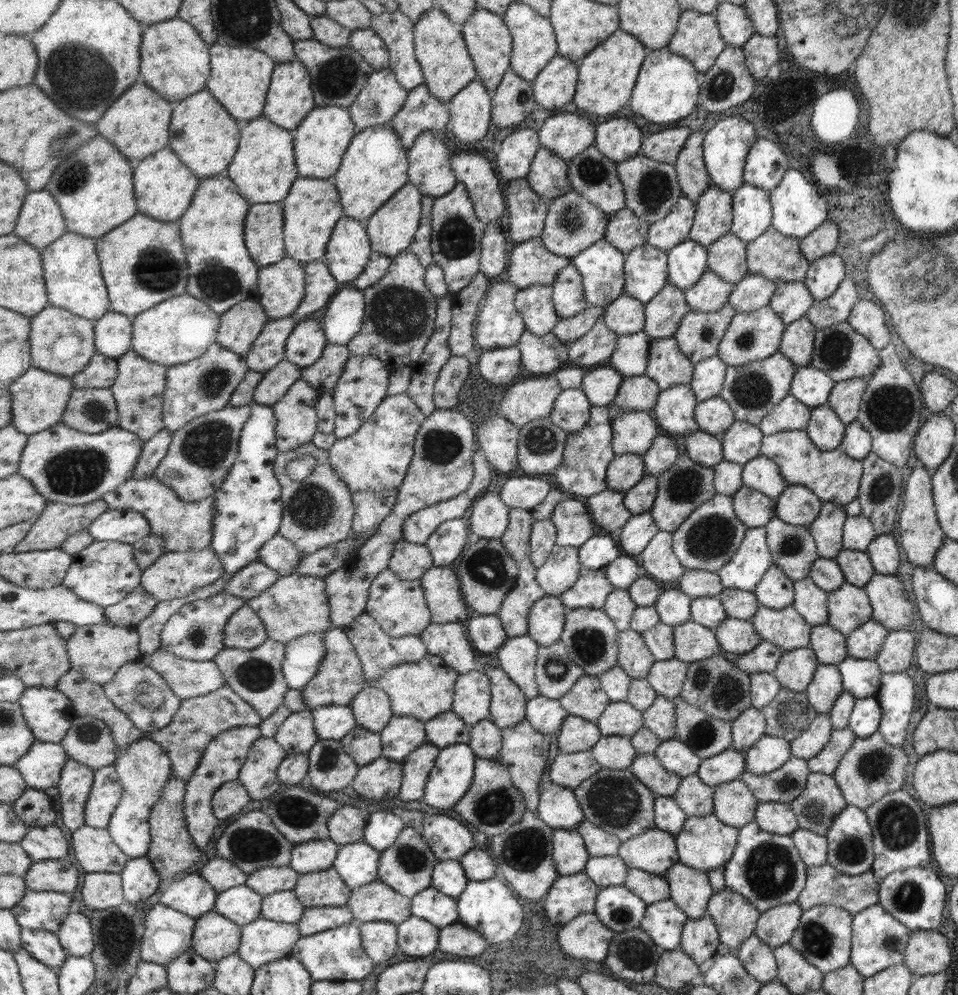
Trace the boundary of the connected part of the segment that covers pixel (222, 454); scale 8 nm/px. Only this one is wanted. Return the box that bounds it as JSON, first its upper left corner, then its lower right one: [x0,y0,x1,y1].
[155,405,252,503]

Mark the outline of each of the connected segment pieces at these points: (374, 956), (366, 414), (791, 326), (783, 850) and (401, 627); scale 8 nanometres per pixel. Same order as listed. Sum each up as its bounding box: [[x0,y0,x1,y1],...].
[[360,922,397,965],[334,355,392,439],[778,316,815,367],[723,821,806,913],[366,569,432,638]]

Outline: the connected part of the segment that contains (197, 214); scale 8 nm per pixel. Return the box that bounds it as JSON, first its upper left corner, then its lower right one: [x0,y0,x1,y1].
[180,178,261,315]

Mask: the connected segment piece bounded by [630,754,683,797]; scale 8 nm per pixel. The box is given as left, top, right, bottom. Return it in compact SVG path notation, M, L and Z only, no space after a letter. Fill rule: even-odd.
M655 754L638 755L630 769L658 796L673 797L683 780L667 771Z

